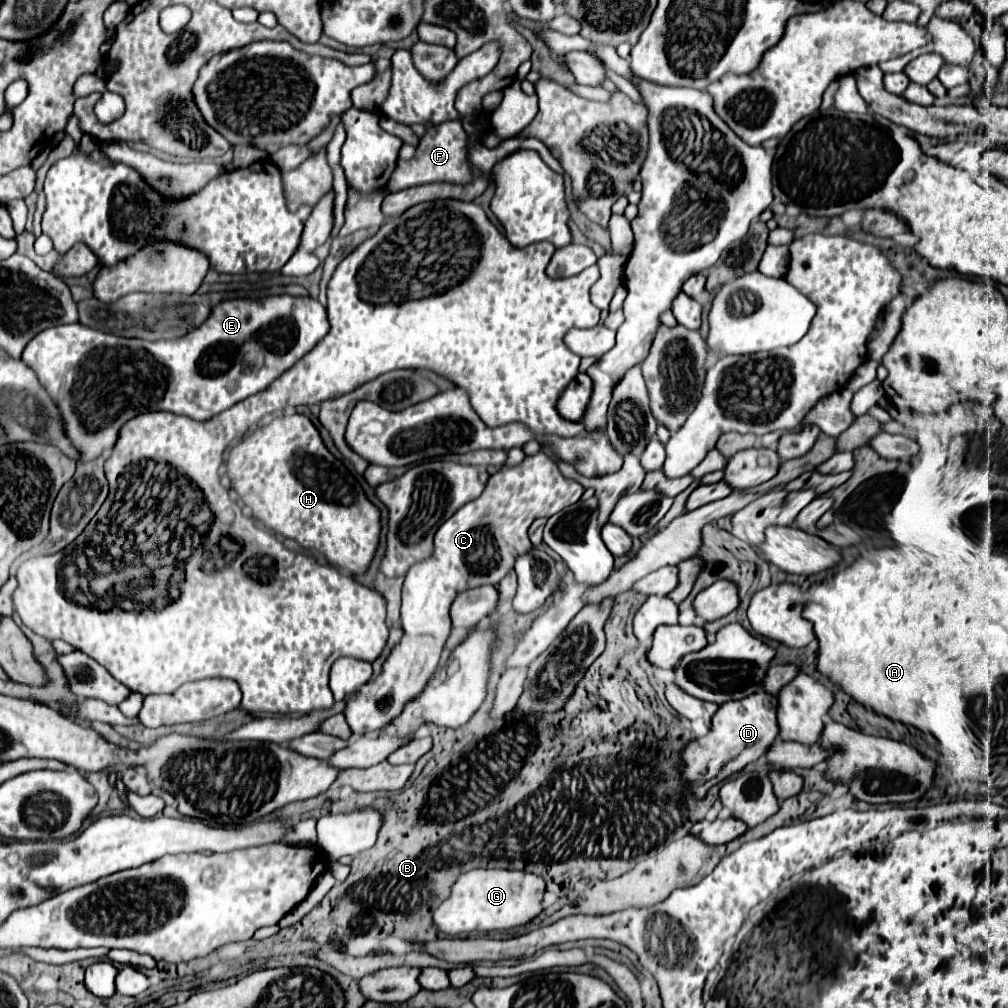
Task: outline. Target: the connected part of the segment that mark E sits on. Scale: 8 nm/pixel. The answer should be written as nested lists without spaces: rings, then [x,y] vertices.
[[[270,296],[270,298],[264,298],[262,302],[256,302],[256,300],[228,300],[228,302],[222,302],[218,304],[210,318],[194,332],[182,336],[182,338],[172,338],[172,340],[156,340],[156,342],[148,342],[148,340],[140,340],[140,338],[120,338],[116,334],[106,334],[106,332],[100,332],[100,330],[90,330],[90,326],[84,326],[84,324],[66,324],[66,326],[56,326],[56,328],[48,328],[48,330],[42,330],[40,334],[34,336],[34,340],[28,342],[28,346],[24,348],[22,352],[22,360],[26,364],[30,364],[30,368],[38,374],[38,380],[42,382],[42,386],[46,386],[48,394],[54,398],[54,402],[60,406],[64,418],[66,418],[66,432],[70,436],[70,440],[80,446],[80,452],[82,452],[82,460],[94,460],[98,458],[106,448],[112,448],[120,436],[120,428],[130,420],[130,418],[136,418],[138,414],[146,414],[146,412],[160,412],[160,410],[166,410],[166,412],[174,412],[174,414],[184,414],[184,416],[190,416],[192,420],[210,420],[212,416],[216,416],[218,412],[224,412],[228,410],[230,406],[234,406],[236,402],[242,402],[254,394],[260,394],[264,392],[274,380],[278,380],[281,374],[284,374],[286,370],[290,370],[304,354],[308,354],[330,330],[330,322],[328,322],[328,314],[326,314],[326,308],[314,300],[314,298],[292,298],[292,296]]]

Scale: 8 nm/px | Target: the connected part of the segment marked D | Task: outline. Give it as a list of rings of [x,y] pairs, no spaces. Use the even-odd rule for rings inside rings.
[[[766,692],[752,694],[750,698],[742,698],[738,702],[722,704],[718,714],[712,718],[708,736],[696,738],[690,742],[690,750],[686,750],[686,778],[694,782],[694,790],[698,790],[698,794],[706,794],[710,786],[726,780],[730,774],[742,770],[748,762],[766,754],[774,740],[780,736],[776,712],[778,698]]]

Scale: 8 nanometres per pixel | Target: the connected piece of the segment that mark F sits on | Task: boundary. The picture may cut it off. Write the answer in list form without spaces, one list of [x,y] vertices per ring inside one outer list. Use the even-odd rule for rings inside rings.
[[[450,120],[442,122],[438,126],[432,126],[426,136],[420,140],[416,156],[412,160],[406,160],[404,164],[397,161],[396,168],[390,177],[387,187],[390,192],[398,192],[410,186],[420,186],[420,184],[430,184],[430,182],[468,182],[468,164],[466,164],[466,154],[468,154],[470,138],[464,132],[460,120]]]

